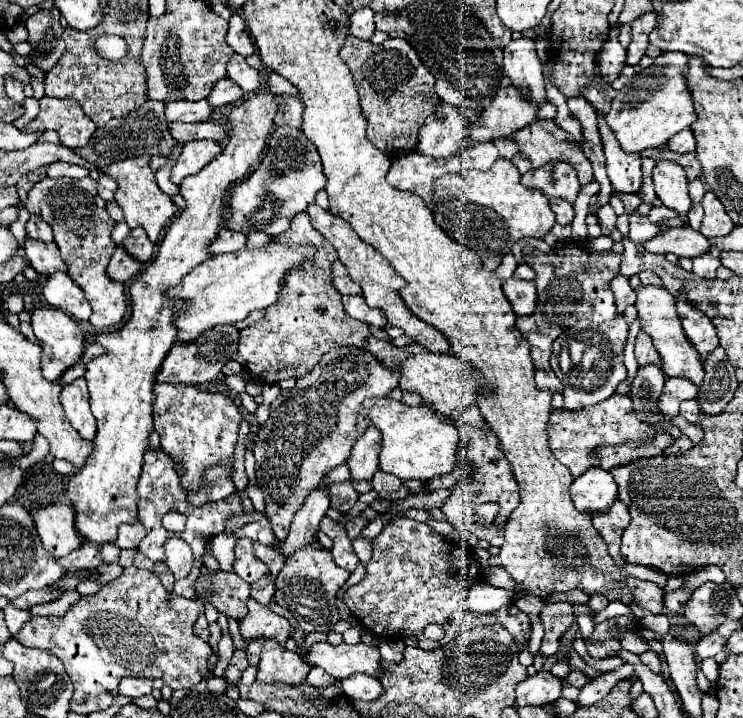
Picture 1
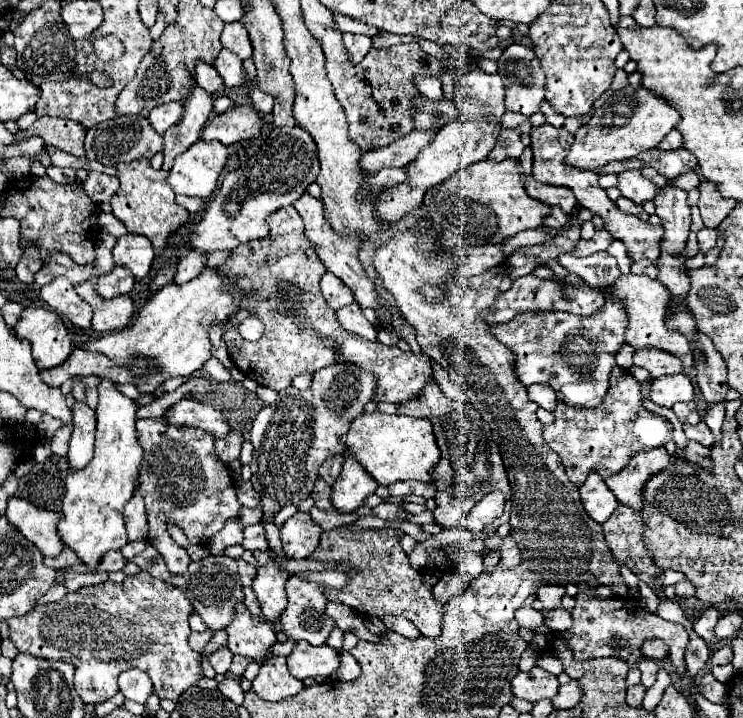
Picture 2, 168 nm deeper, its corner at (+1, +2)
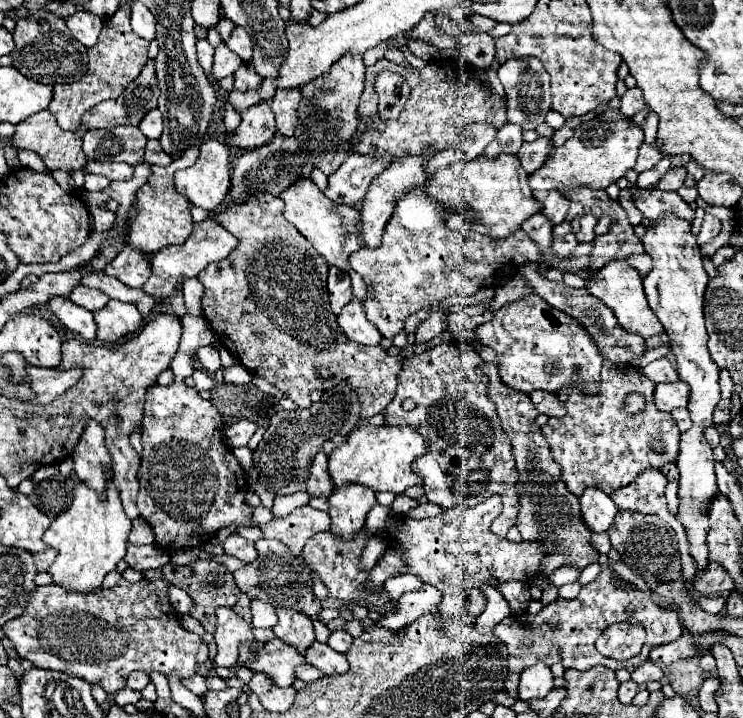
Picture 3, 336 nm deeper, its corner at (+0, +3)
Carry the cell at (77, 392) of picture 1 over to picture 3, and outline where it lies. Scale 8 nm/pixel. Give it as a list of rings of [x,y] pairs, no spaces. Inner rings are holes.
[[[89,421],[85,427],[85,433],[73,451],[75,461],[75,473],[77,477],[91,489],[99,493],[99,497],[105,497],[107,489],[107,477],[105,469],[111,469],[111,455],[105,449],[103,431],[97,421]]]

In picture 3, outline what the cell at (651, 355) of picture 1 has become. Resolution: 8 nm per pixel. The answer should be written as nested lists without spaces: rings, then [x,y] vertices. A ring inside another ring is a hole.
[[[661,357],[653,363],[649,363],[647,367],[643,367],[645,377],[649,377],[653,383],[673,383],[679,379],[677,369],[673,367],[673,363],[667,357]]]

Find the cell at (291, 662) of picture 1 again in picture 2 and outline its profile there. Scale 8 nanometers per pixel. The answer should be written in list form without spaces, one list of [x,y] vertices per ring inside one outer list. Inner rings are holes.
[[[270,656],[260,664],[258,676],[252,680],[252,690],[270,702],[296,696],[304,688],[302,680],[292,676],[284,656]]]

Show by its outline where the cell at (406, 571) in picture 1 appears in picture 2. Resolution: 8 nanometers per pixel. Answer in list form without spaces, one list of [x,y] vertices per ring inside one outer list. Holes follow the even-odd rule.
[[[336,528],[324,532],[318,544],[318,550],[312,552],[314,558],[324,562],[350,562],[358,568],[356,574],[350,574],[350,582],[342,592],[334,592],[326,588],[326,594],[332,602],[342,602],[356,612],[370,616],[370,618],[384,618],[390,614],[404,616],[414,622],[422,636],[436,638],[442,634],[442,618],[444,618],[444,604],[438,602],[432,594],[432,586],[424,584],[422,570],[412,568],[408,556],[402,552],[400,536],[402,530],[344,530]]]

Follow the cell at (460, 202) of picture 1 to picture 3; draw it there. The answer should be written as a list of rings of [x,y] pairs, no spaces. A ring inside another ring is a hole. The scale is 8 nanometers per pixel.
[[[501,153],[495,159],[477,157],[467,163],[439,167],[427,181],[427,193],[445,207],[445,221],[455,231],[479,231],[491,237],[507,237],[517,231],[525,219],[541,211],[541,203],[529,189],[529,175],[517,155]]]

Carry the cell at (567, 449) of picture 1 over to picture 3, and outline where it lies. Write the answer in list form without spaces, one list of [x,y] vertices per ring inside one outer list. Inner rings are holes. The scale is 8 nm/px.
[[[603,361],[599,391],[595,395],[585,393],[585,389],[579,385],[559,389],[567,415],[561,419],[549,419],[541,431],[549,443],[553,461],[561,467],[561,481],[575,497],[581,497],[587,487],[599,487],[611,495],[611,491],[633,483],[643,471],[661,469],[663,465],[677,461],[677,423],[673,421],[671,413],[663,413],[655,407],[655,383],[633,369],[635,367],[631,365]],[[633,391],[645,395],[647,411],[639,413],[637,417],[627,417],[623,405],[625,397]]]

